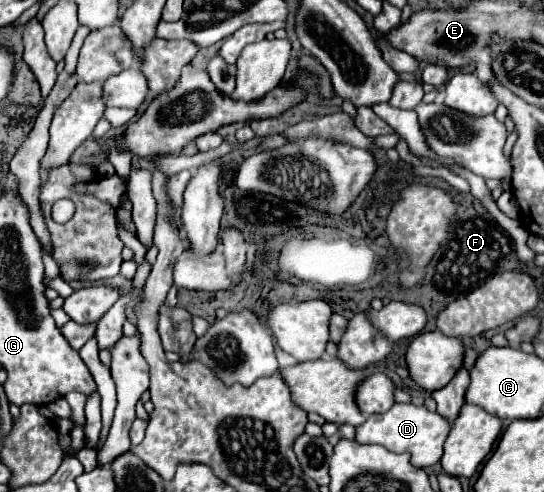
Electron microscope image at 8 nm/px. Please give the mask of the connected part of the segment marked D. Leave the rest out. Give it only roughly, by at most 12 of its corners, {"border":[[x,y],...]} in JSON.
{"border":[[394,404],[356,428],[360,444],[408,452],[416,468],[442,456],[452,424],[426,406]]}

